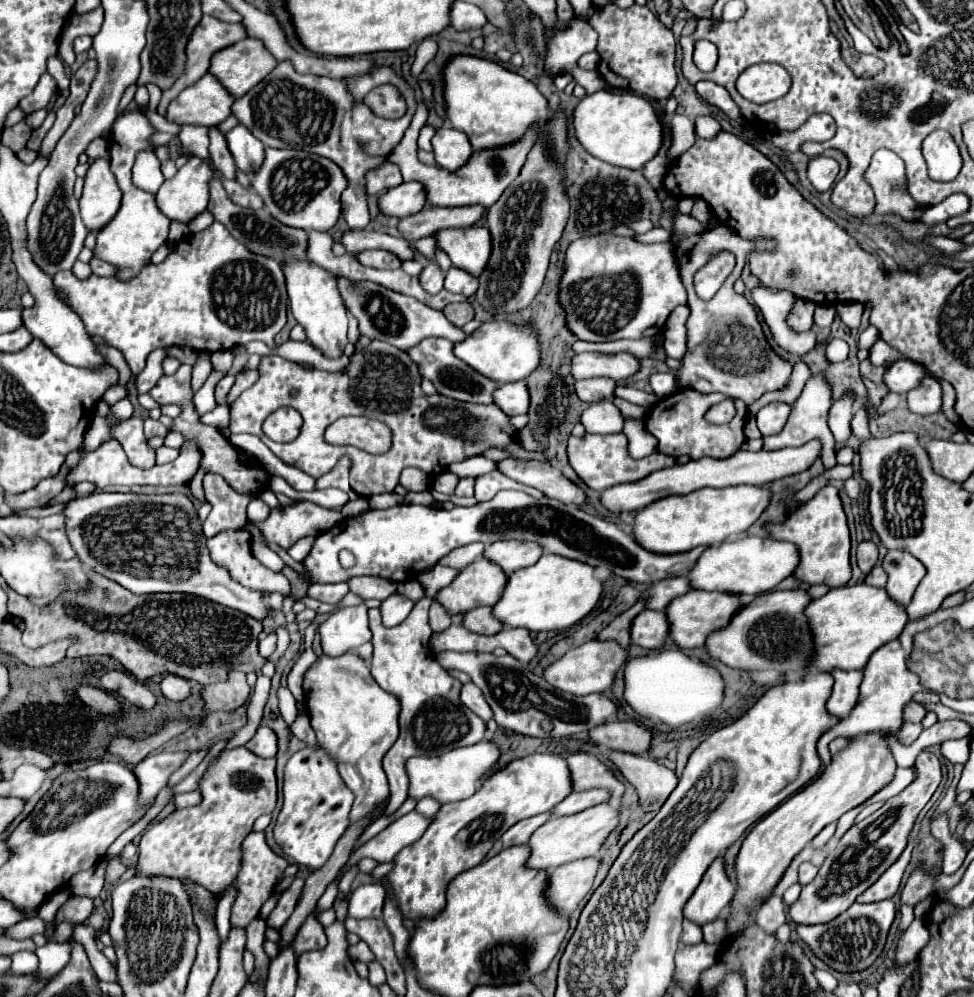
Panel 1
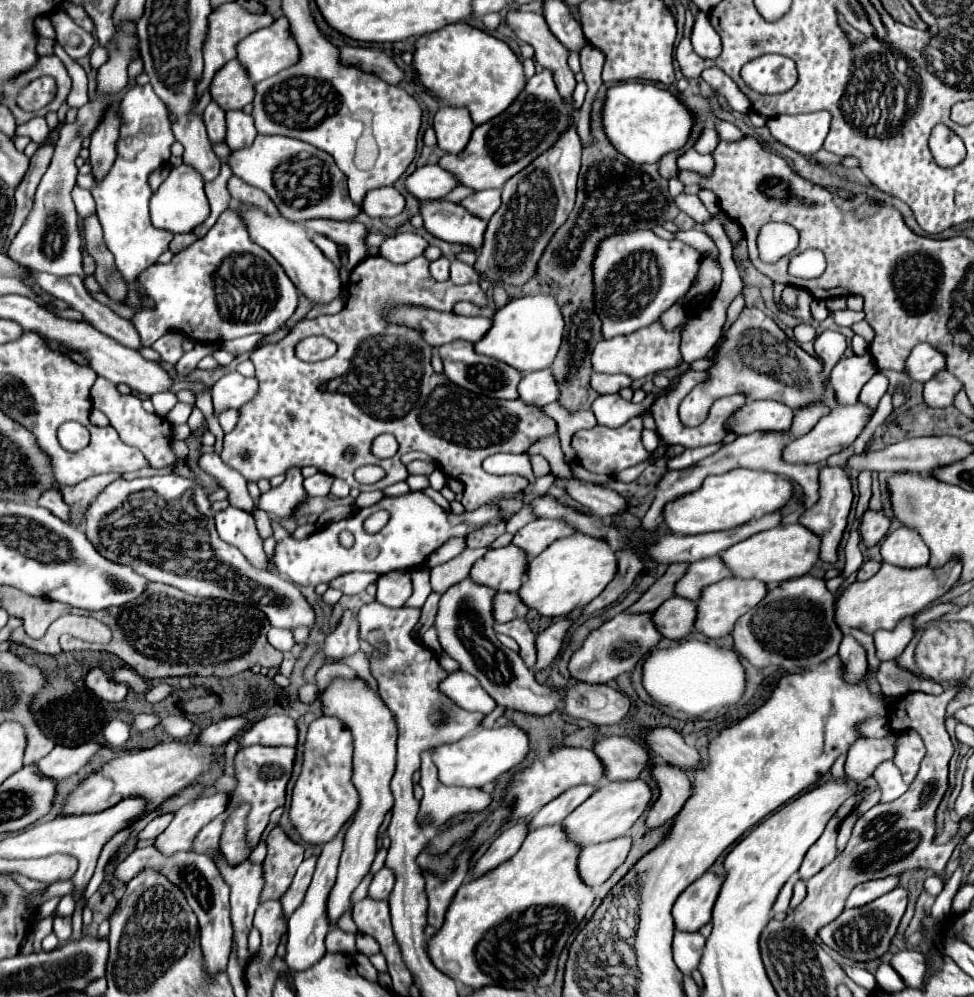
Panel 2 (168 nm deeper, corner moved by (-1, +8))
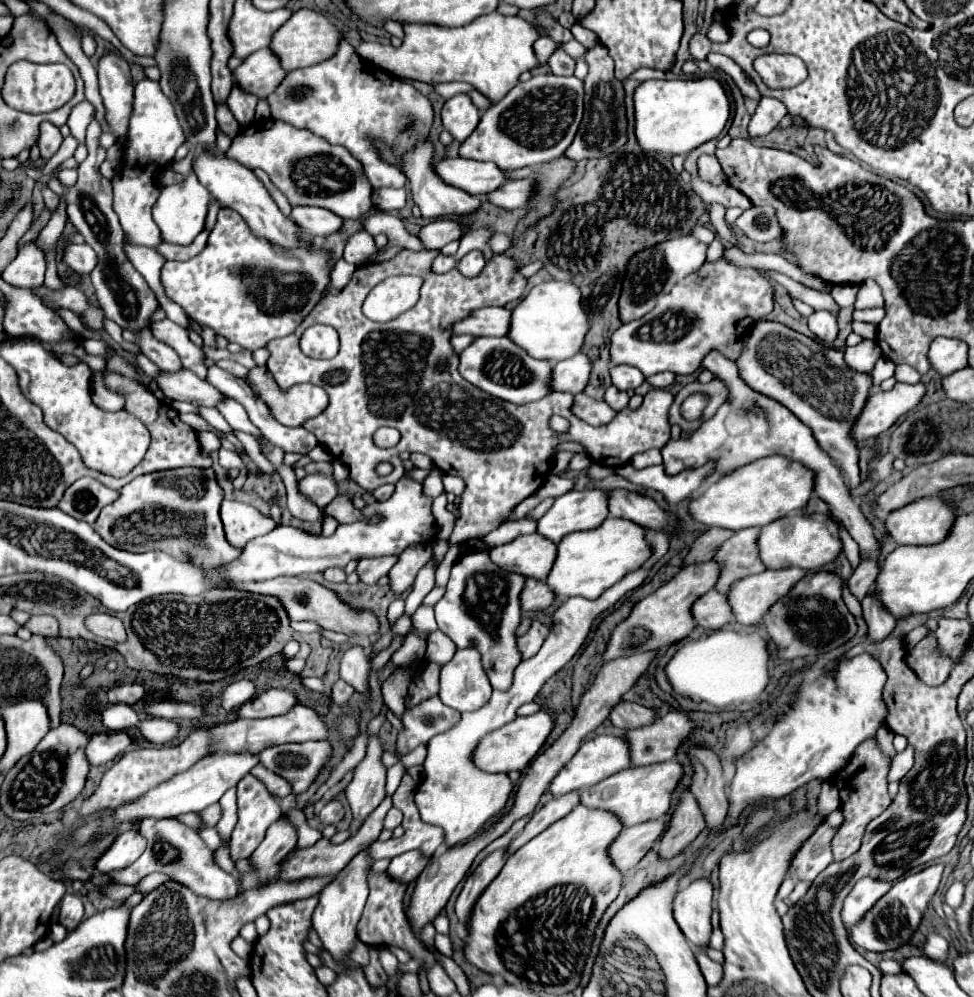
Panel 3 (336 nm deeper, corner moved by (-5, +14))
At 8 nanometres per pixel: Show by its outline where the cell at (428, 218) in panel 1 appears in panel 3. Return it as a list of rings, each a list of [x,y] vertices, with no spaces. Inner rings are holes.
[[[521,179],[521,181],[509,181],[497,187],[495,191],[487,193],[485,199],[493,203],[495,207],[501,207],[505,211],[519,209],[527,205],[527,197],[531,197],[531,179]]]

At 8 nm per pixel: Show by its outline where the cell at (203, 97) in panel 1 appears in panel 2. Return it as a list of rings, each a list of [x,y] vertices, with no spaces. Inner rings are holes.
[[[233,59],[211,81],[211,95],[225,111],[243,109],[255,97],[255,83],[251,83],[245,67]]]

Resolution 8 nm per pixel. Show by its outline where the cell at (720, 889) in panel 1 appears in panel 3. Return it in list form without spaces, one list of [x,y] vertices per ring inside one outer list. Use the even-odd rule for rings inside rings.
[[[695,879],[685,885],[675,897],[675,921],[687,941],[693,945],[707,945],[711,935],[713,913],[713,885],[709,879]]]

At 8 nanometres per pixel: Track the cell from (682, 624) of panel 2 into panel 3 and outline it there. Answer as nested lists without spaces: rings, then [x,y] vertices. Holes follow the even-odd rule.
[[[709,591],[691,605],[691,617],[697,627],[721,629],[731,621],[731,609],[725,595]]]

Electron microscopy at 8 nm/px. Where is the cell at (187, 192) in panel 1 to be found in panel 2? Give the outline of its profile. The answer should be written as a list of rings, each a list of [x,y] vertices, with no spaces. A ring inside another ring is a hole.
[[[179,165],[171,169],[169,177],[161,183],[157,193],[151,197],[151,223],[157,229],[177,233],[191,233],[197,225],[201,225],[209,217],[209,203],[203,191],[203,177],[189,165]]]

